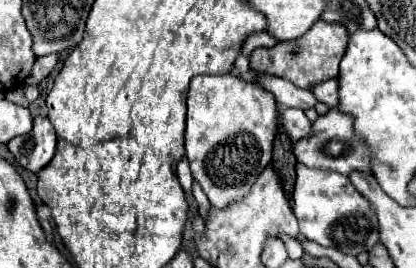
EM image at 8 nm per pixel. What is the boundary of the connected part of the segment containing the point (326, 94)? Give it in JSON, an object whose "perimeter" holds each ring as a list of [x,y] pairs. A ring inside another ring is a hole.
{"perimeter":[[[329,79],[329,81],[325,81],[325,83],[315,85],[315,87],[313,87],[313,93],[315,93],[315,97],[317,97],[321,103],[325,103],[325,105],[329,105],[329,107],[339,105],[339,81],[337,81],[337,79]]]}

